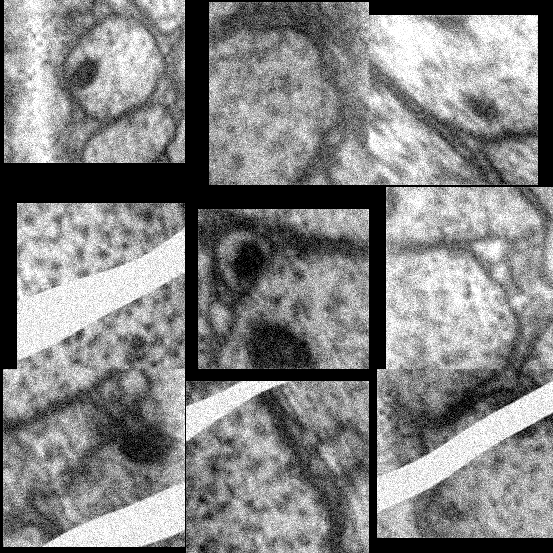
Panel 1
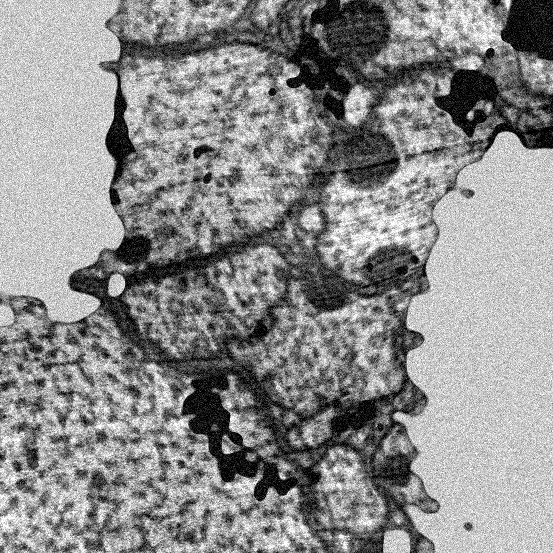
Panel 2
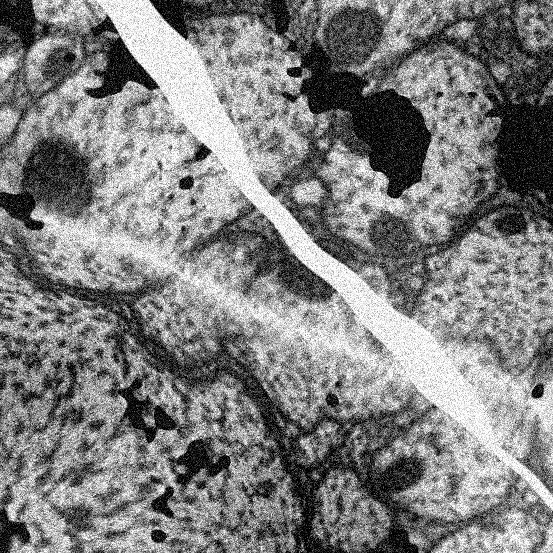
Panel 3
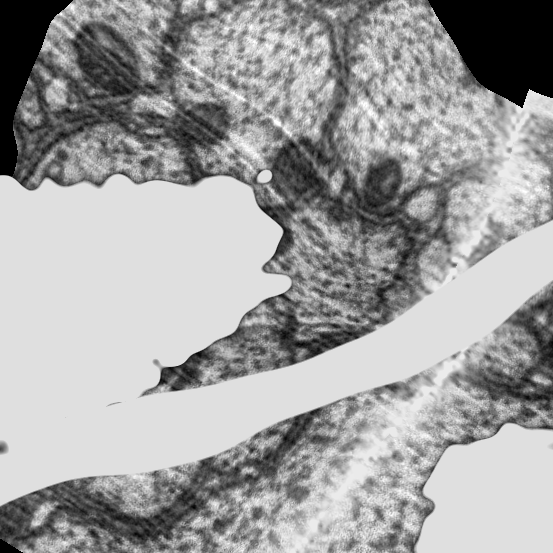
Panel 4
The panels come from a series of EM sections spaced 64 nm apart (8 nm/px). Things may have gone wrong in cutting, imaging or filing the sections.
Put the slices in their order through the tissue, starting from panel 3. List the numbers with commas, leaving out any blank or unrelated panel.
3, 1, 2, 4

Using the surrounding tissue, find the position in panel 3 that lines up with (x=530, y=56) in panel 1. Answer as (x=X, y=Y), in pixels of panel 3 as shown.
(x=154, y=194)

